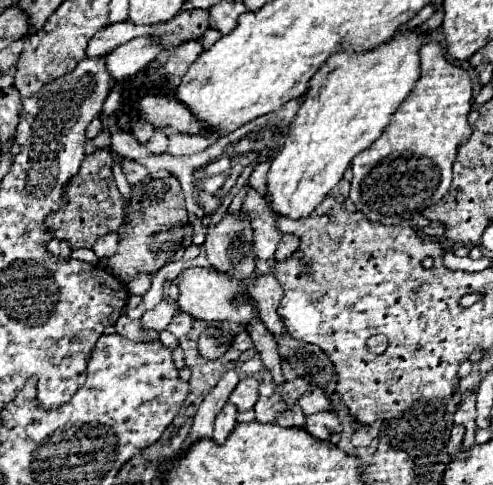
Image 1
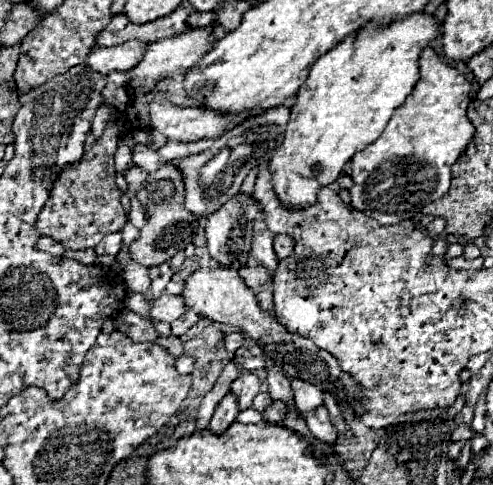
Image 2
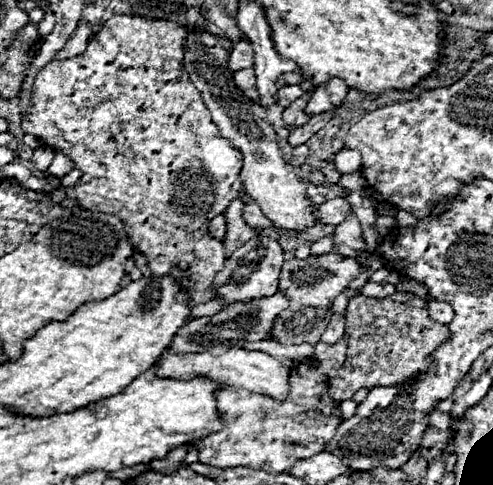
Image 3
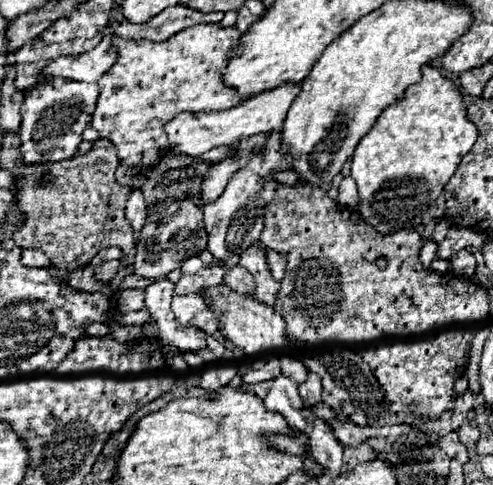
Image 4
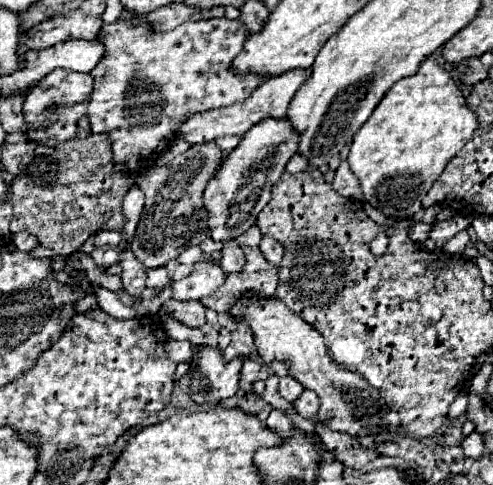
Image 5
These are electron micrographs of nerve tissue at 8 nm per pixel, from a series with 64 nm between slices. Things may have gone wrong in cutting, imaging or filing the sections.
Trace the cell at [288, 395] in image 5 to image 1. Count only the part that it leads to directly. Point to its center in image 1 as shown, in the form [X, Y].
[316, 400]

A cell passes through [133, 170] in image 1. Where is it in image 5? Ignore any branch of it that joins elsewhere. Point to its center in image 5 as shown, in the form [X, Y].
[134, 201]

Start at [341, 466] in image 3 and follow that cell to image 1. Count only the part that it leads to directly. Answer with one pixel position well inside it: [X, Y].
[123, 63]

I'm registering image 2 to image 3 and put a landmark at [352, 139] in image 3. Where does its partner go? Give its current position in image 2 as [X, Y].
[184, 376]

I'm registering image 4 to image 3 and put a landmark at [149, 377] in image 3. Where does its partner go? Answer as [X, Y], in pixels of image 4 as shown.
[291, 88]

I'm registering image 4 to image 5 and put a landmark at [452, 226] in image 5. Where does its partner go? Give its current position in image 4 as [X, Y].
[453, 240]

